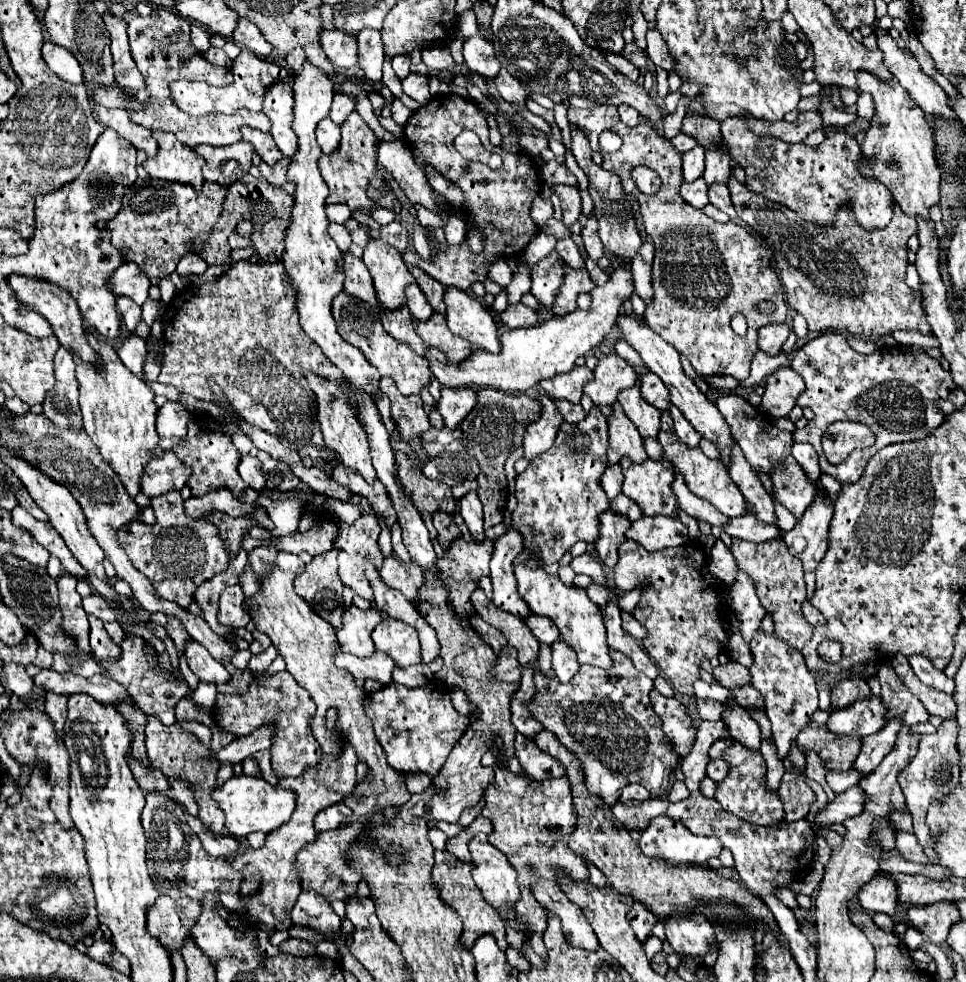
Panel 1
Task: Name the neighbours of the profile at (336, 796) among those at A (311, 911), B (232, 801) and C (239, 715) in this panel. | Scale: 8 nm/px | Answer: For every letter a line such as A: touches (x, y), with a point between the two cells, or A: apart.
A: touches (292, 908)
B: touches (294, 807)
C: touches (304, 769)

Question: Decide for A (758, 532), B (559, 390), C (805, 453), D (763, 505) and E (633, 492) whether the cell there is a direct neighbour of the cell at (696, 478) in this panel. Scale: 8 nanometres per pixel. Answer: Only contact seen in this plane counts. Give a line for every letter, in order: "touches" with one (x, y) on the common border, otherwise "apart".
A: touches (738, 515)
B: apart
C: apart
D: touches (736, 485)
E: touches (671, 463)

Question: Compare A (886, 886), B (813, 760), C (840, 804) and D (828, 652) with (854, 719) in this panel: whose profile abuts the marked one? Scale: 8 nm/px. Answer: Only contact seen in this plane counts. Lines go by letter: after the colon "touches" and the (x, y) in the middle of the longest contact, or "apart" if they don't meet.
A: apart
B: apart
C: apart
D: apart

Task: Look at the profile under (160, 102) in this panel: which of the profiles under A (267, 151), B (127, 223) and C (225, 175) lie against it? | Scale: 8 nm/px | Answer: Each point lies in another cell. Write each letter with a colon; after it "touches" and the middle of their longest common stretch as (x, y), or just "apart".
A: touches (252, 128)
B: apart
C: touches (217, 145)

